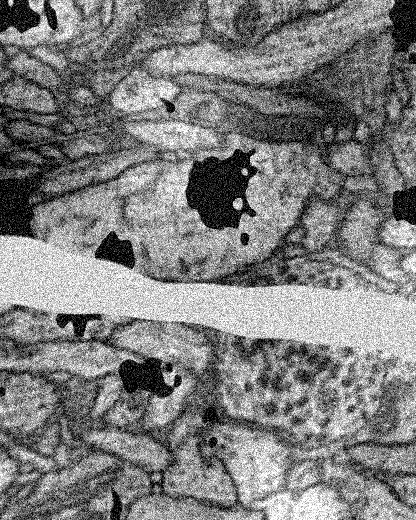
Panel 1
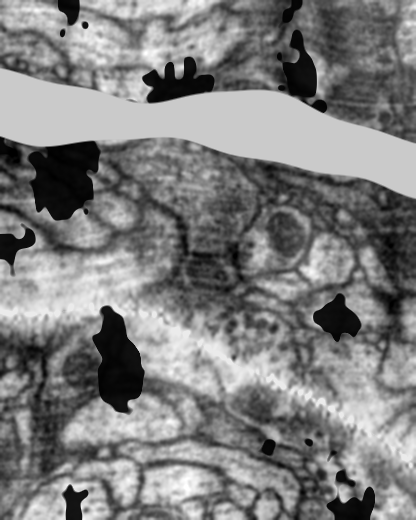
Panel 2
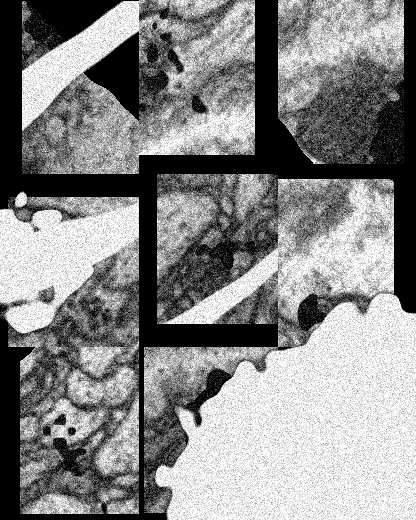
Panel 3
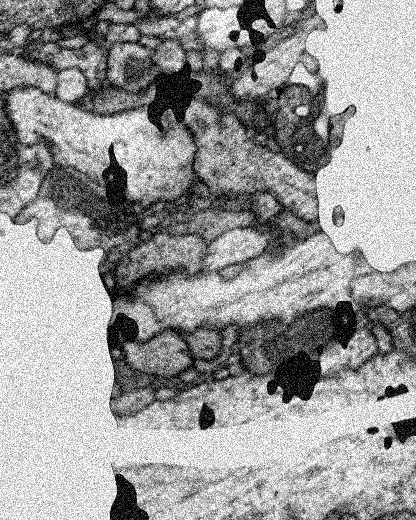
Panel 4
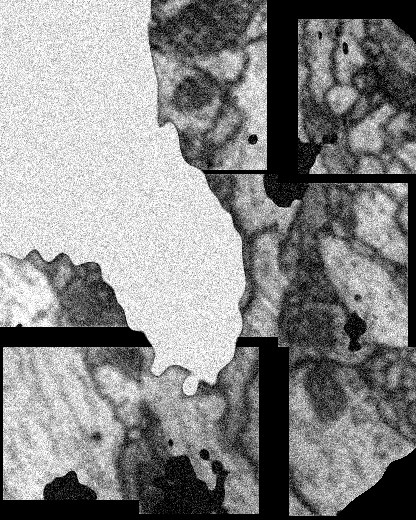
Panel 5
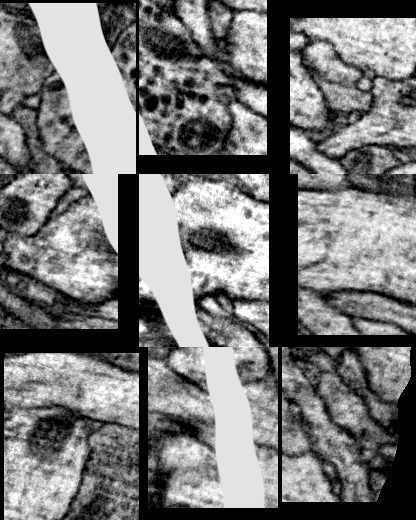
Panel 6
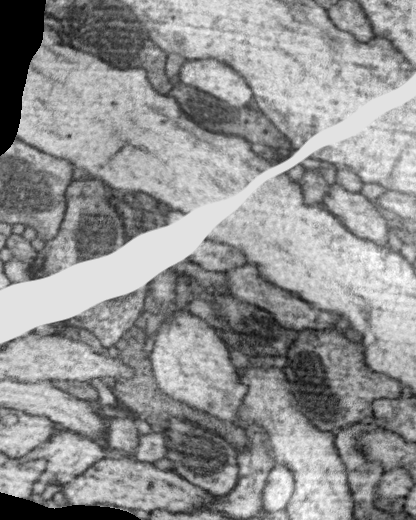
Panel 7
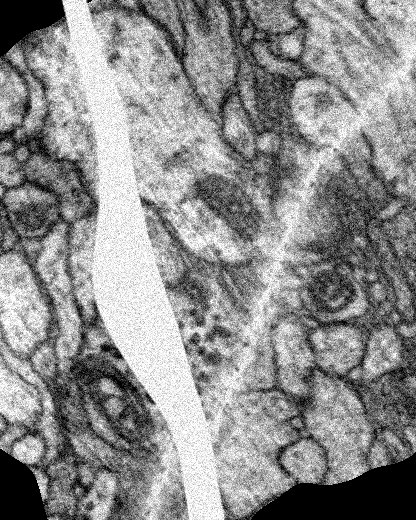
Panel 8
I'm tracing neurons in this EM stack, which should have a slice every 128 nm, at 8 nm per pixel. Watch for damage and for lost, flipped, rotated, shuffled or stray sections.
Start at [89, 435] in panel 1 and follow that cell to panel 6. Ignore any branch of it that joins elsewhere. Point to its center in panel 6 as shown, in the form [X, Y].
[342, 98]

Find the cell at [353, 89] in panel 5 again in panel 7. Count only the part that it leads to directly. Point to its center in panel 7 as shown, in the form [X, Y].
[279, 489]

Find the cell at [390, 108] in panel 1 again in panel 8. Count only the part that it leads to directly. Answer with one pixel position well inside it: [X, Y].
[383, 354]

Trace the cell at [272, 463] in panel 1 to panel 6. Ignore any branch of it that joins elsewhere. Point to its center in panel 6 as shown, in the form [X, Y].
[259, 47]

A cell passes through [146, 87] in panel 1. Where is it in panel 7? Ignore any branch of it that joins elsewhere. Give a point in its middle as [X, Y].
[217, 79]

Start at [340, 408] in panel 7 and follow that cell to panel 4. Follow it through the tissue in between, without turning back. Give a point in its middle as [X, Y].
[77, 228]

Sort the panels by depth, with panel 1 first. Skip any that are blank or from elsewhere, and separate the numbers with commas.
1, 6, 8, 2, 3, 5, 4, 7

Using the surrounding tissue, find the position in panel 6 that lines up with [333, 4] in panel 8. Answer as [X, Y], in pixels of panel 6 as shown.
[298, 427]

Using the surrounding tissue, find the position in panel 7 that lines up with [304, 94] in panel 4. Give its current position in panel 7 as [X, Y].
[95, 332]

